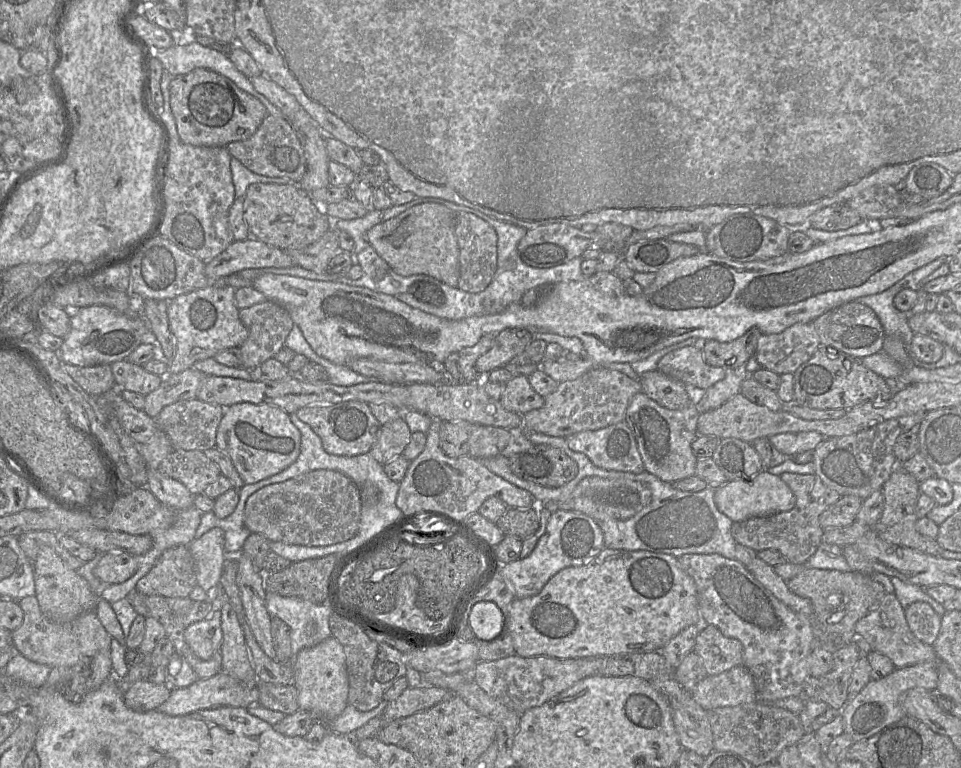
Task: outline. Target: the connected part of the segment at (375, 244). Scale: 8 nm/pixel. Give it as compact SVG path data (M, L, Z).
M422 203L398 216L377 224L366 233L366 240L390 268L401 276L424 274L451 287L459 281L459 247L455 236L455 212L439 203Z

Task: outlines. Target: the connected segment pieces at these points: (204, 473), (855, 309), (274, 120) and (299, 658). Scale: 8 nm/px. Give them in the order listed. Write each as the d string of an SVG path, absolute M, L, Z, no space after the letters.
M173 449L159 470L181 482L193 495L202 494L222 474L218 465L200 450Z
M851 301L837 306L812 321L819 337L820 345L831 347L854 358L863 357L882 351L885 332L875 314L868 306L857 301Z
M268 114L251 137L230 142L226 148L232 157L259 175L289 178L293 183L298 183L306 173L303 147L292 125L284 117Z
M330 636L315 646L302 649L292 661L292 684L297 689L299 709L310 712L321 721L329 721L339 716L348 705L349 693L346 656L341 643L334 636Z

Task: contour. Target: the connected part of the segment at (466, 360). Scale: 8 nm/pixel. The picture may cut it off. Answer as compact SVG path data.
M487 333L471 347L450 354L440 366L451 382L458 384L475 383L479 373L475 369L475 363L479 357L488 352L495 340L497 333Z

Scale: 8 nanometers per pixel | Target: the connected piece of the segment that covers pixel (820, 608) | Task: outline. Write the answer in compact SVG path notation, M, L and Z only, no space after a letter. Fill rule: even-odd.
M809 567L787 581L787 585L791 592L811 602L819 623L833 636L839 637L843 644L854 640L857 621L874 609L886 594L884 587L869 575Z

